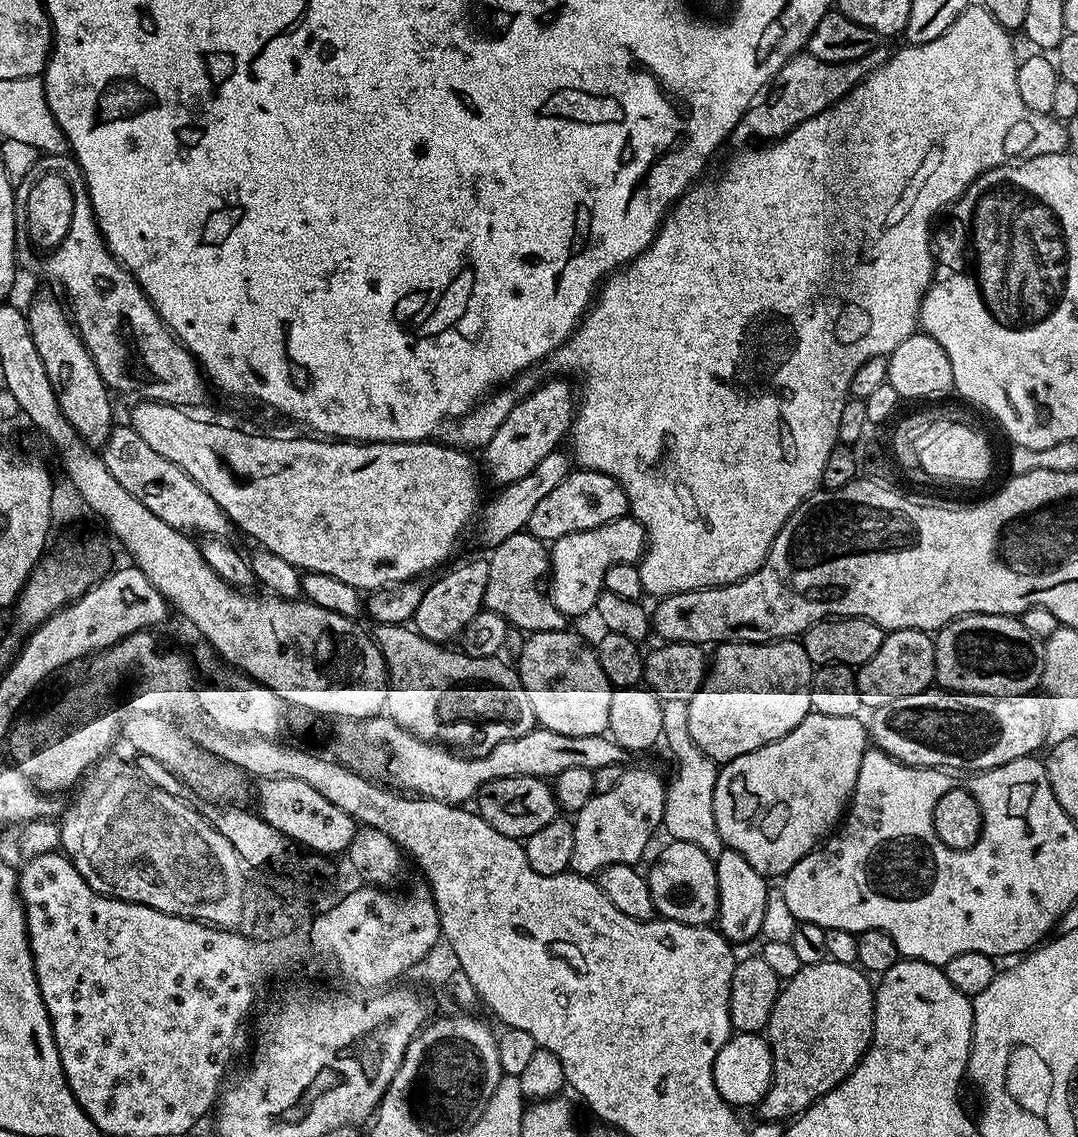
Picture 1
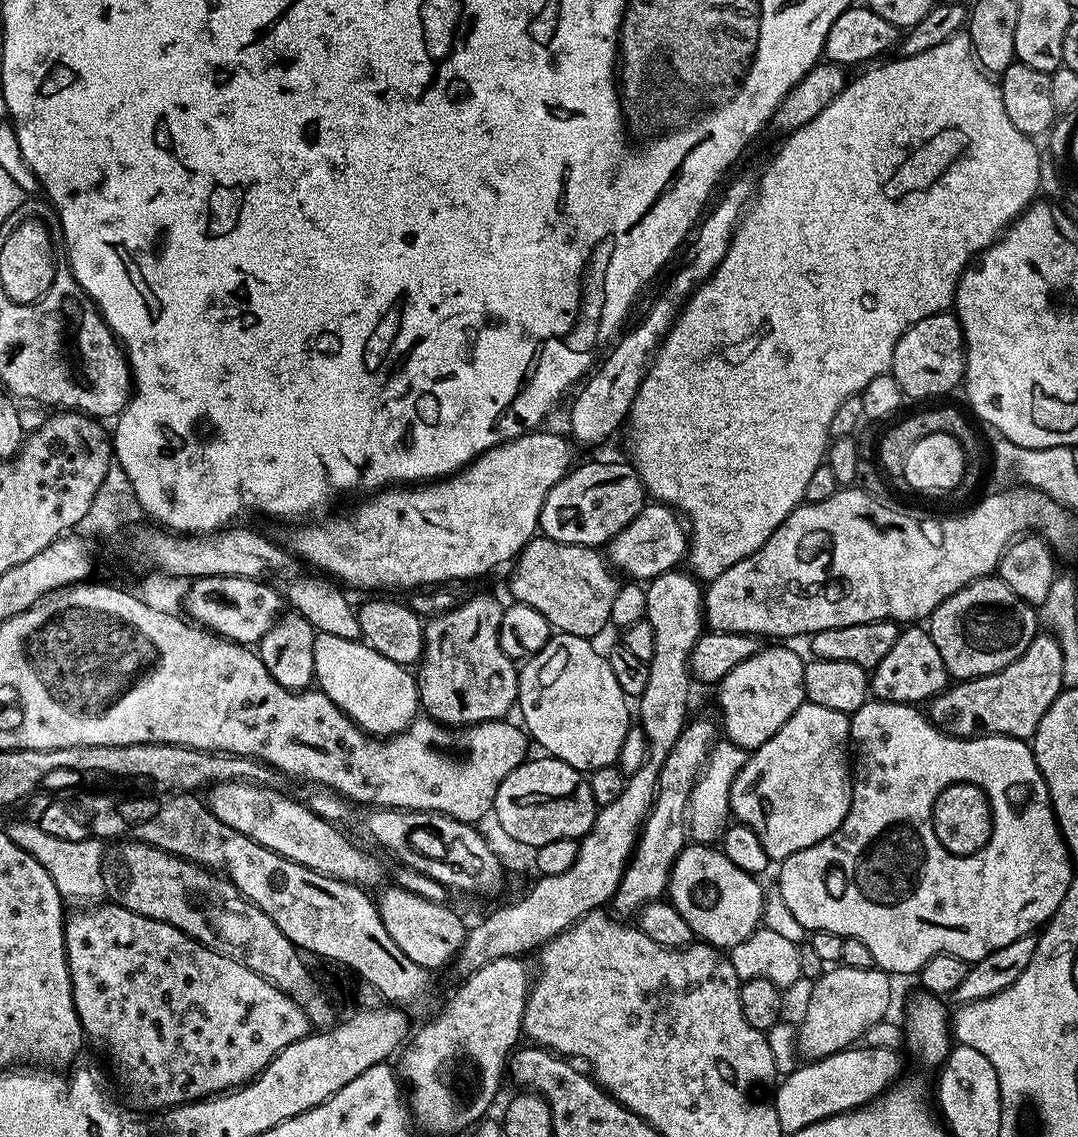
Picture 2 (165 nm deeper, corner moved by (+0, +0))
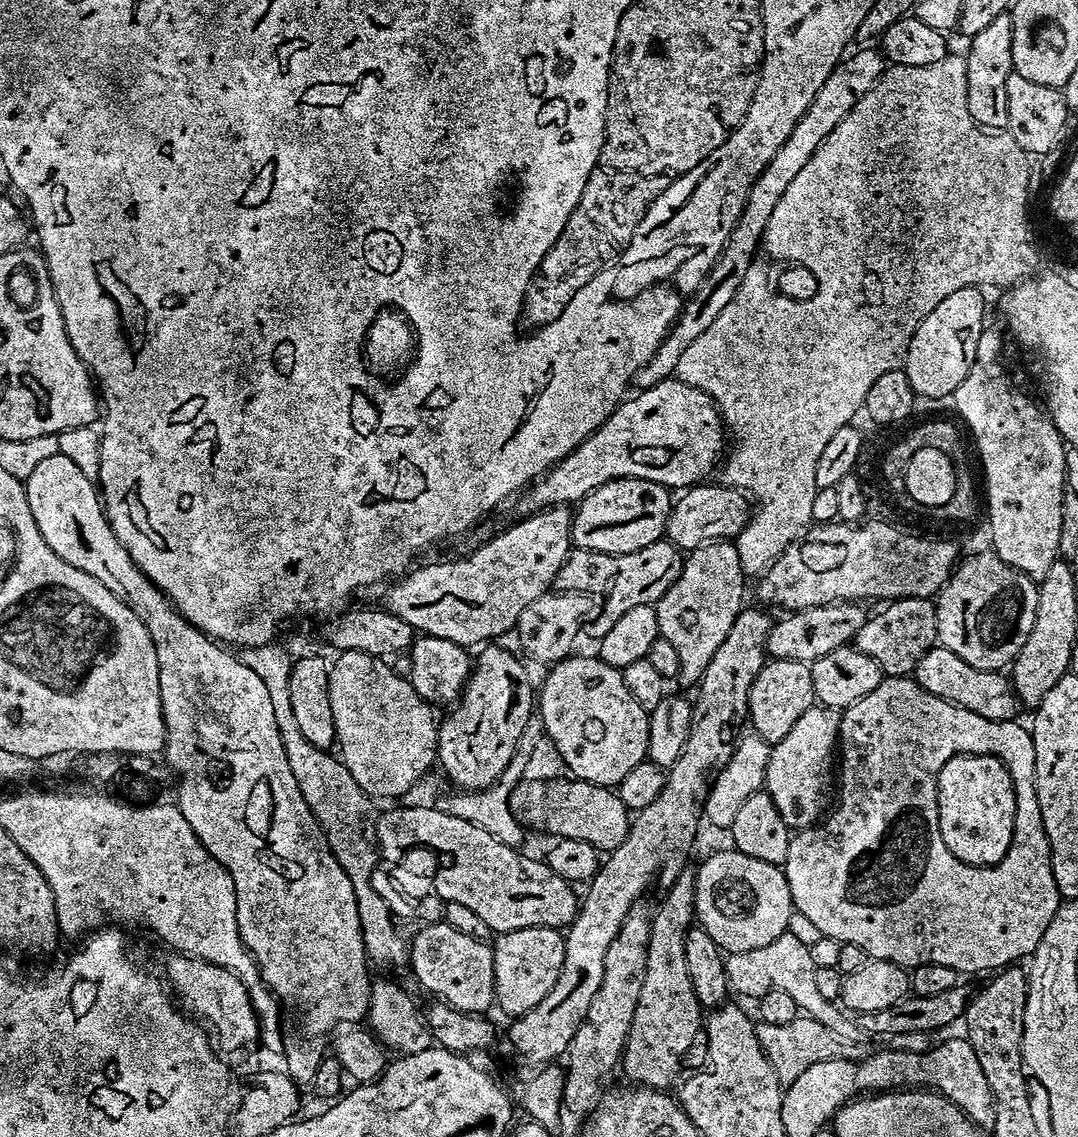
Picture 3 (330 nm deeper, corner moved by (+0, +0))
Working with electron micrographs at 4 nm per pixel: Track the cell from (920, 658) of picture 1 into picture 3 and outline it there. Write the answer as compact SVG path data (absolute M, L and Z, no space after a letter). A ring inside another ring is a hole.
M933 646L926 654L922 654L914 679L918 686L922 686L922 690L954 706L962 706L962 710L974 710L974 714L982 714L982 718L1011 720L1017 715L1018 701L1011 679L1003 671L978 670L970 666L970 662L962 662L954 650Z

